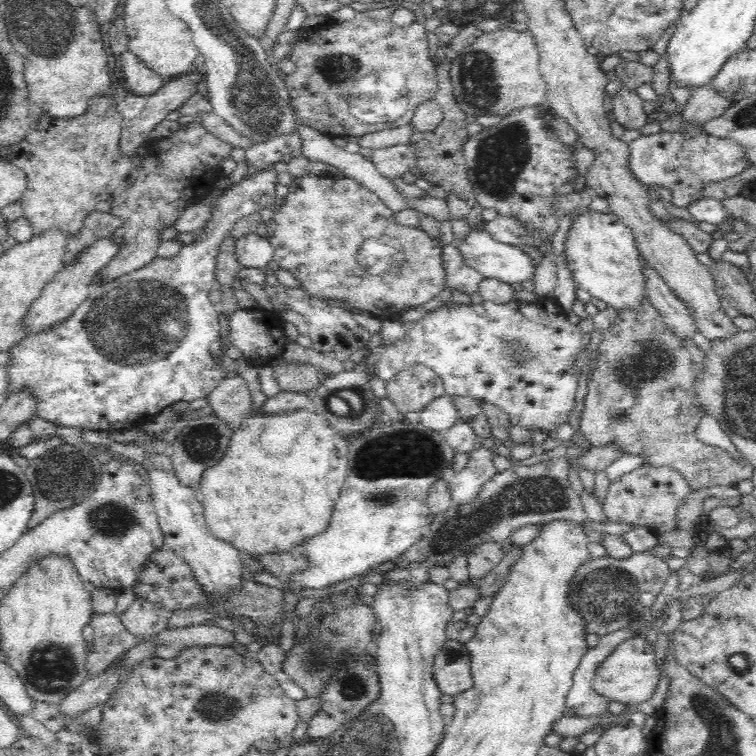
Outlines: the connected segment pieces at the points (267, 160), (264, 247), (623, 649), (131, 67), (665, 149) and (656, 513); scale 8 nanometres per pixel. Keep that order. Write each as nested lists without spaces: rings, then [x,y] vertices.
[[[298,132],[282,134],[272,140],[252,144],[245,149],[245,163],[248,166],[248,174],[262,172],[273,168],[286,154],[296,152],[302,148],[302,137]]]
[[[250,232],[236,241],[235,254],[240,267],[264,269],[273,260],[274,248],[267,237]]]
[[[635,636],[621,642],[616,650],[597,668],[593,681],[593,690],[606,699],[624,705],[637,705],[647,702],[654,694],[661,670],[656,666],[653,643],[641,636]]]
[[[122,55],[121,63],[124,72],[121,80],[130,92],[139,95],[141,99],[165,85],[163,76],[146,66],[136,55]]]
[[[660,131],[641,135],[628,144],[628,167],[632,175],[642,184],[669,188],[673,205],[686,209],[702,199],[702,191],[708,182],[728,180],[742,174],[748,168],[746,147],[735,140],[720,138],[708,133],[688,135],[678,132]]]
[[[642,465],[626,475],[617,475],[607,496],[600,500],[604,514],[613,523],[647,526],[655,533],[671,531],[676,525],[676,512],[693,491],[676,469],[668,466]]]

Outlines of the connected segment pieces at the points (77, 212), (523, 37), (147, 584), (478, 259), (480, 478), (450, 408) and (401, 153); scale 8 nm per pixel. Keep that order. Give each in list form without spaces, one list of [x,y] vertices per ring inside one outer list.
[[[98,94],[92,96],[82,116],[61,119],[44,112],[38,120],[38,128],[9,148],[8,161],[24,169],[28,177],[28,188],[19,202],[23,209],[23,218],[30,222],[34,237],[43,236],[52,228],[58,228],[70,237],[78,235],[84,227],[87,216],[95,212],[97,202],[107,201],[111,204],[136,182],[139,168],[130,158],[123,155],[119,147],[121,130],[125,122],[112,95]]]
[[[498,29],[483,33],[476,38],[472,46],[455,55],[450,69],[453,93],[460,107],[466,114],[484,116],[484,114],[499,114],[501,117],[516,109],[530,105],[540,105],[545,102],[547,84],[539,72],[539,52],[536,39],[530,31],[519,32],[511,29]]]
[[[164,548],[154,551],[148,557],[144,572],[140,574],[140,578],[133,589],[137,597],[159,604],[169,611],[182,608],[198,608],[211,599],[211,596],[207,596],[199,587],[191,566],[181,556]]]
[[[471,230],[462,241],[456,241],[452,244],[455,244],[463,255],[465,264],[480,272],[485,279],[497,279],[510,285],[534,279],[535,264],[533,264],[532,258],[516,246],[492,239],[486,230]]]
[[[480,445],[469,454],[469,461],[458,473],[449,475],[449,491],[455,504],[468,504],[499,472],[492,463],[495,451]]]
[[[450,395],[436,398],[422,410],[415,413],[418,421],[426,428],[444,434],[458,420],[458,411],[454,407],[454,399]]]
[[[398,144],[373,150],[372,162],[382,176],[395,179],[414,166],[417,155],[414,144]]]

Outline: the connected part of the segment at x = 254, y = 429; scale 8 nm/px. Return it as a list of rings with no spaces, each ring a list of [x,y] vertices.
[[[298,409],[274,416],[254,414],[244,420],[240,430],[233,432],[228,452],[216,466],[204,472],[197,489],[210,534],[258,558],[274,552],[288,552],[306,538],[324,532],[348,474],[349,442],[314,410]]]

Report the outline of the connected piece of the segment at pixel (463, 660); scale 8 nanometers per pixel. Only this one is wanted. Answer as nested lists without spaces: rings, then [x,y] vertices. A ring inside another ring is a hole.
[[[458,639],[446,640],[433,663],[434,681],[444,695],[456,695],[472,688],[471,656]]]

